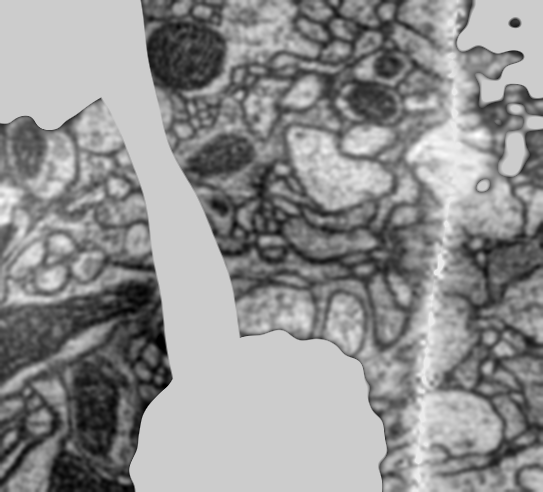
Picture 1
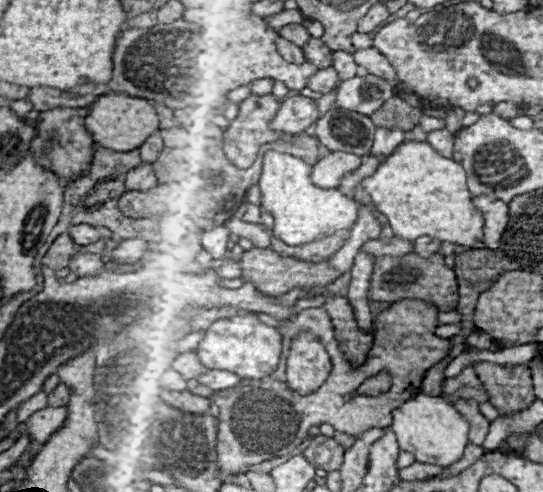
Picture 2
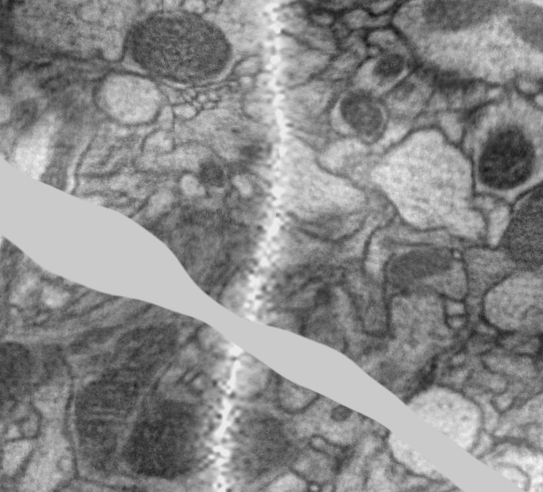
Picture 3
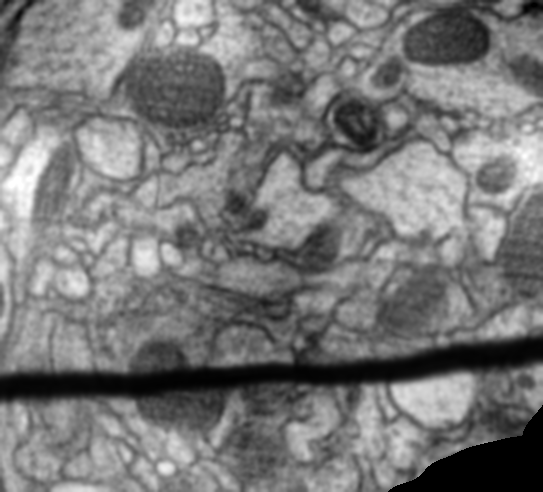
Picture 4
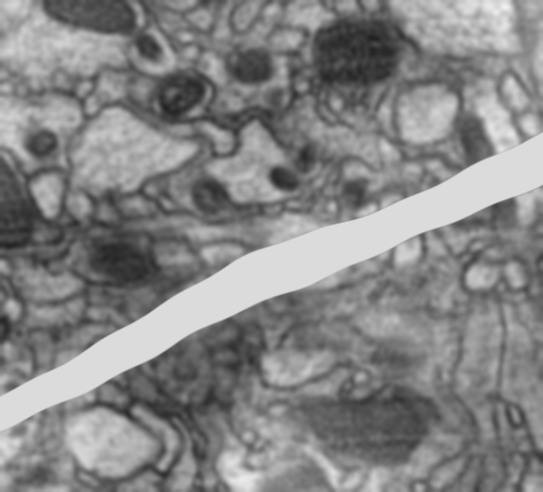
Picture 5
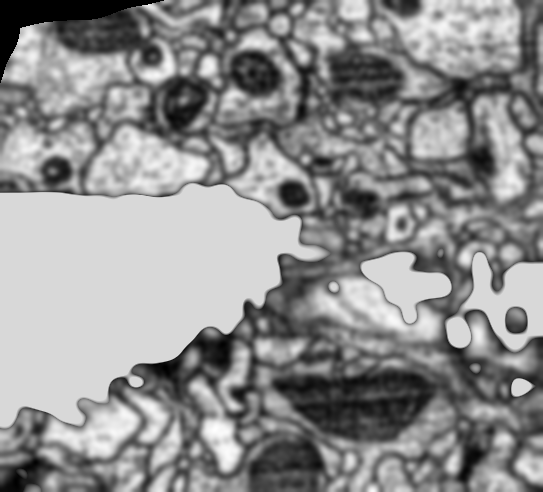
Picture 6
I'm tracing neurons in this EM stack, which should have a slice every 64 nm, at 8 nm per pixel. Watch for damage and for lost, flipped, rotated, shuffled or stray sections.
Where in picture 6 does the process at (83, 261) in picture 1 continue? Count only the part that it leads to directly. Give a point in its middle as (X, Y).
(401, 225)

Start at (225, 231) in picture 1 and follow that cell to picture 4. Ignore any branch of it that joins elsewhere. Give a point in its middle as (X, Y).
(180, 224)

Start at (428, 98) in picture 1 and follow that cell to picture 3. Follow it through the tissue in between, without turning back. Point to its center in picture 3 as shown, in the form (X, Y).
(395, 130)

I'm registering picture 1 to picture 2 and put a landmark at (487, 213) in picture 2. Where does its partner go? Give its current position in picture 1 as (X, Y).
(526, 204)

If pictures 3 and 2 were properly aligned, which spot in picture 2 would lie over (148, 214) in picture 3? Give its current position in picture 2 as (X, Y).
(131, 249)

